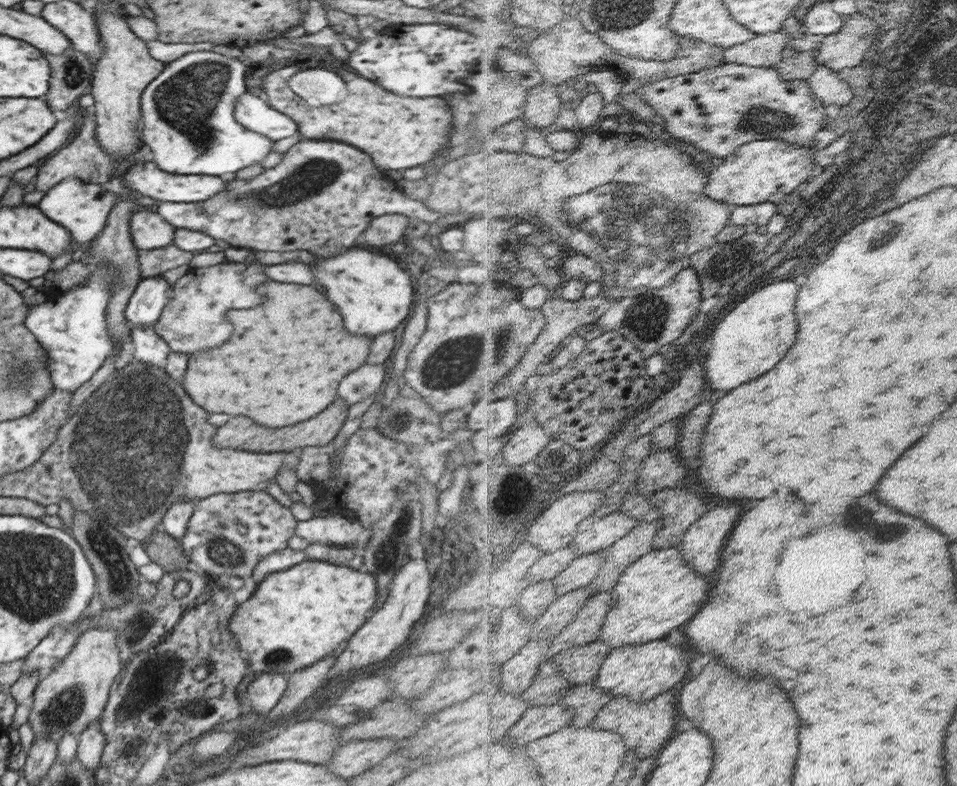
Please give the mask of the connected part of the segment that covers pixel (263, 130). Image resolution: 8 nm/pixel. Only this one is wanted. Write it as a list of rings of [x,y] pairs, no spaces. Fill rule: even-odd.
[[[247,91],[237,98],[234,108],[235,118],[241,126],[274,141],[297,133],[297,125],[290,117]]]

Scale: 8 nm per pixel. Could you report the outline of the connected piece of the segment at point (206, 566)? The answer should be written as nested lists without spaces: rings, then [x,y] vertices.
[[[265,490],[218,493],[200,499],[180,543],[186,556],[202,570],[244,578],[261,558],[288,547],[297,522],[292,511]]]

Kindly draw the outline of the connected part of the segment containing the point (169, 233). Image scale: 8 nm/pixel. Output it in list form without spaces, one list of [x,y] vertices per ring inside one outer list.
[[[135,212],[130,219],[129,229],[139,253],[164,248],[174,238],[174,228],[156,212]]]

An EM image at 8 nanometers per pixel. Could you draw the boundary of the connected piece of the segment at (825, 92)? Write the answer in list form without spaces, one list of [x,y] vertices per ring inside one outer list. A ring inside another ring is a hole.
[[[818,64],[818,70],[812,74],[812,78],[807,78],[812,86],[812,90],[821,96],[826,106],[832,104],[850,104],[856,95],[853,85],[842,75],[825,64]]]

